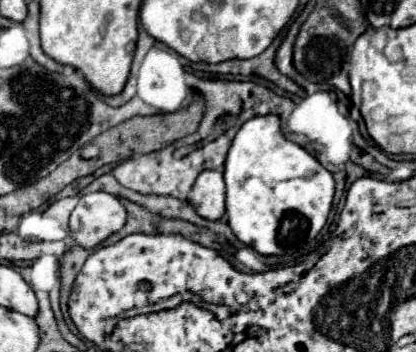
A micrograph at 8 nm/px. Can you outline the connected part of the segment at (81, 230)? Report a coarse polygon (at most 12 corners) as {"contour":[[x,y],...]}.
{"contour":[[82,195],[70,215],[80,247],[96,249],[126,223],[116,195]]}

